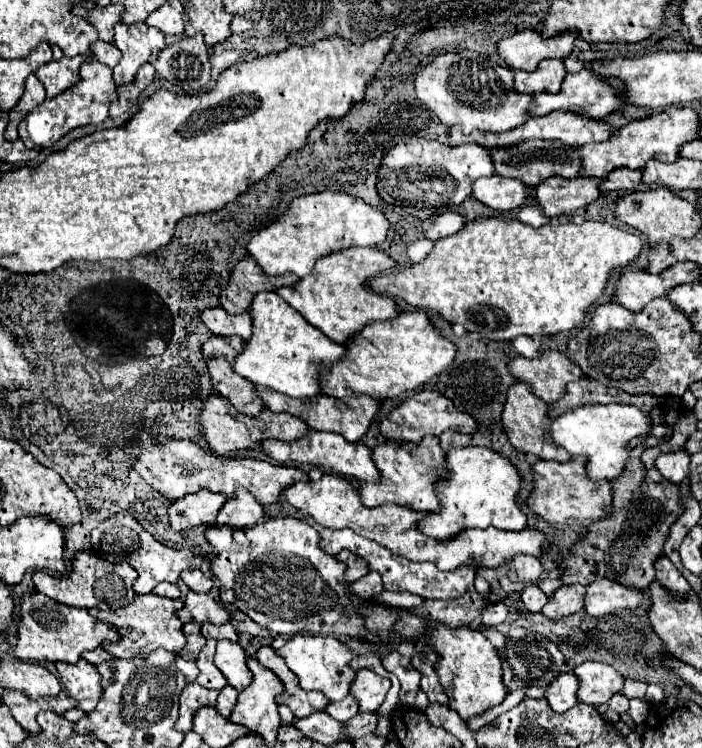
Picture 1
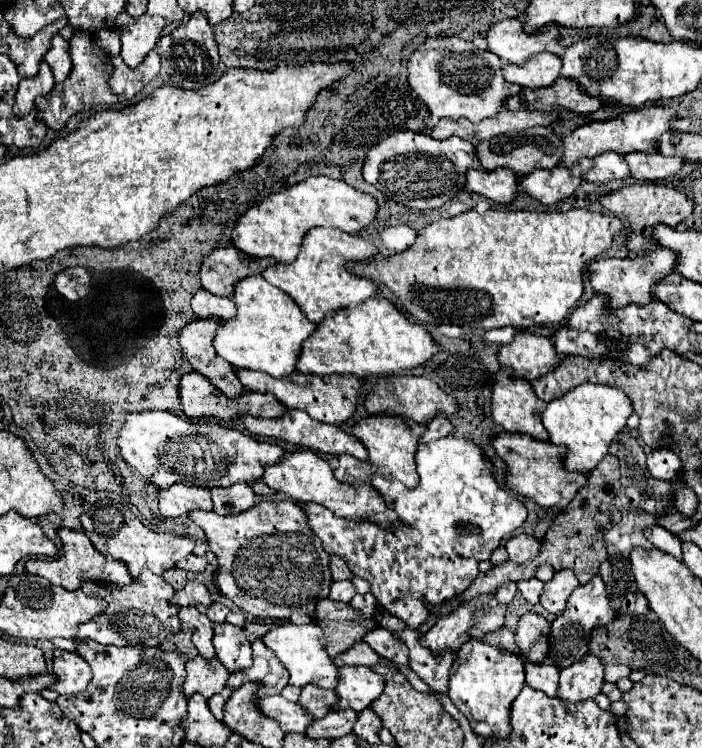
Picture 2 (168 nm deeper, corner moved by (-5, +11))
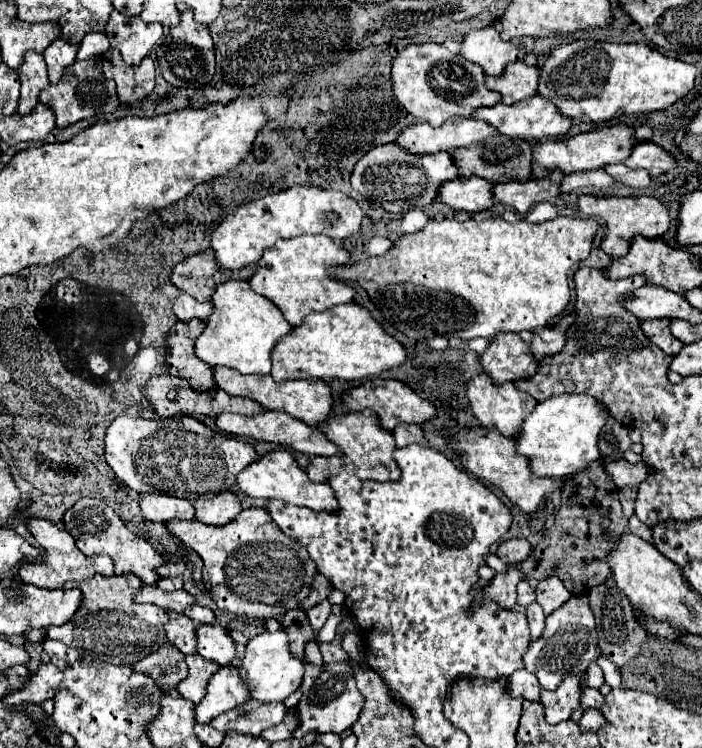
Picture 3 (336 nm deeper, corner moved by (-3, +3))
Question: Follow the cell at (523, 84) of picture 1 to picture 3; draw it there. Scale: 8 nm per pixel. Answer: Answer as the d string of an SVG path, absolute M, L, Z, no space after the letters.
M525 62L509 64L501 76L489 76L487 78L487 88L499 92L503 98L501 102L505 104L515 104L521 100L527 100L537 94L541 70L539 66L527 66Z

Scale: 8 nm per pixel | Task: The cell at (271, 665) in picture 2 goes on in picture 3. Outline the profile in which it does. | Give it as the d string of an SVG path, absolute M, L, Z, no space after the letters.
M227 664L213 676L213 680L209 680L205 700L197 704L197 722L211 722L221 712L239 708L249 698L251 692L239 674L239 666Z

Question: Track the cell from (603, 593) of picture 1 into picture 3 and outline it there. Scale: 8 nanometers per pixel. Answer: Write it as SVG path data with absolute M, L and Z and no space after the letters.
M571 596L569 602L565 602L557 612L553 612L545 620L543 630L543 646L539 650L539 640L533 640L529 644L529 652L525 652L525 670L533 672L539 678L539 684L545 690L557 688L557 684L565 676L581 676L591 662L595 662L601 656L601 648L597 644L597 626L595 616L591 612L591 604L587 596Z

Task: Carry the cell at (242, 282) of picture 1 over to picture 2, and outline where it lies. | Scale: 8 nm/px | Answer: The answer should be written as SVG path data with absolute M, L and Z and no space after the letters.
M233 246L227 248L215 248L201 264L199 280L201 286L215 296L227 296L231 298L233 284L255 270L251 268L253 260L247 258L243 252L239 252Z

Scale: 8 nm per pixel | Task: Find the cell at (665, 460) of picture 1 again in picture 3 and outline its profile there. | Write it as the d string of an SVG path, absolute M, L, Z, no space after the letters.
M615 460L607 464L605 470L609 472L609 476L613 476L613 482L617 484L617 488L639 486L647 476L653 474L653 468L649 468L649 464L643 464L643 462L629 464L627 460Z

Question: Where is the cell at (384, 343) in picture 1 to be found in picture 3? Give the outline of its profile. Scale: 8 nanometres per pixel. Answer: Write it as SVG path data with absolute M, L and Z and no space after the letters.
M351 302L345 306L333 306L325 312L309 314L303 326L297 326L289 336L279 340L273 350L271 378L277 382L307 378L361 380L397 368L405 360L407 348L389 336L365 306Z

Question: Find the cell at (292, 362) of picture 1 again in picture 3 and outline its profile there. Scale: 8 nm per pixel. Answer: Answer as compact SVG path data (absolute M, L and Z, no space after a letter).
M229 280L217 286L213 306L213 316L209 316L203 334L195 340L195 354L209 366L227 366L241 374L269 376L273 346L293 330L281 310L243 280Z

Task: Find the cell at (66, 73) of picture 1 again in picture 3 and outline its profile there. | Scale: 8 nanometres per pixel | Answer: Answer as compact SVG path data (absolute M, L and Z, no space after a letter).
M57 38L55 42L51 42L47 46L47 50L43 52L45 62L47 62L47 70L49 70L49 80L51 84L57 84L65 72L67 66L71 66L75 62L75 54L77 54L77 46Z

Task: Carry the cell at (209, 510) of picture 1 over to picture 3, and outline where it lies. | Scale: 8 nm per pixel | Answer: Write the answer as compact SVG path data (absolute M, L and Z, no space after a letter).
M141 494L141 514L151 522L195 520L193 502L169 494Z

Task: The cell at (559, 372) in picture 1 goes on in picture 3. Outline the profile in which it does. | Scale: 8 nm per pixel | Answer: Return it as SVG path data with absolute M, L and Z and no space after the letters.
M519 334L495 336L489 348L481 354L481 364L497 386L529 378L539 368L529 344L523 342Z

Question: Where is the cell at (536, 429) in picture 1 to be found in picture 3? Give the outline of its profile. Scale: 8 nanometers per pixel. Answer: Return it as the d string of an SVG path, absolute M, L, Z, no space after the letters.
M479 374L469 382L467 388L467 396L471 400L471 410L475 414L475 418L479 420L481 426L485 428L497 428L499 432L503 432L507 438L517 438L521 434L521 426L525 422L525 418L535 410L537 400L521 390L515 388L513 382L505 382L501 386L495 386L493 380L487 374Z

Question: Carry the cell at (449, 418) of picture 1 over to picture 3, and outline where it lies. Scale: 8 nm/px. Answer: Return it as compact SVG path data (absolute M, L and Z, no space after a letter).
M373 378L373 380L365 380L361 386L353 388L351 392L347 392L343 396L343 404L351 410L351 412L359 412L363 408L371 408L373 412L377 412L379 422L385 430L395 430L397 424L423 424L431 418L437 416L437 408L429 402L423 400L421 396L417 396L407 384L399 382L399 380L385 380L385 378Z

